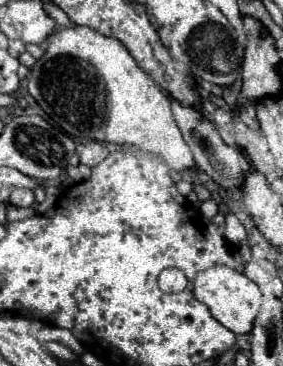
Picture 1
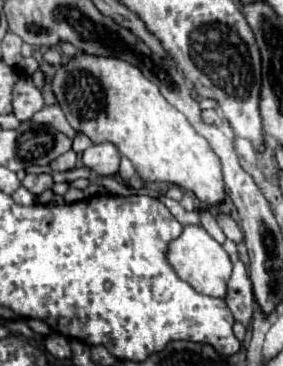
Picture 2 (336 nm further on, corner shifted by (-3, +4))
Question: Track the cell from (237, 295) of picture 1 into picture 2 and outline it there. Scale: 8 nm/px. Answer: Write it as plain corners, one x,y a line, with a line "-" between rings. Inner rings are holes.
188,225
184,227
182,235
174,239
168,247
168,261
174,267
176,275
190,283
198,293
210,295
210,297
225,298
227,283
230,279
233,264
228,263
228,254
220,243
216,243
204,227
200,225

